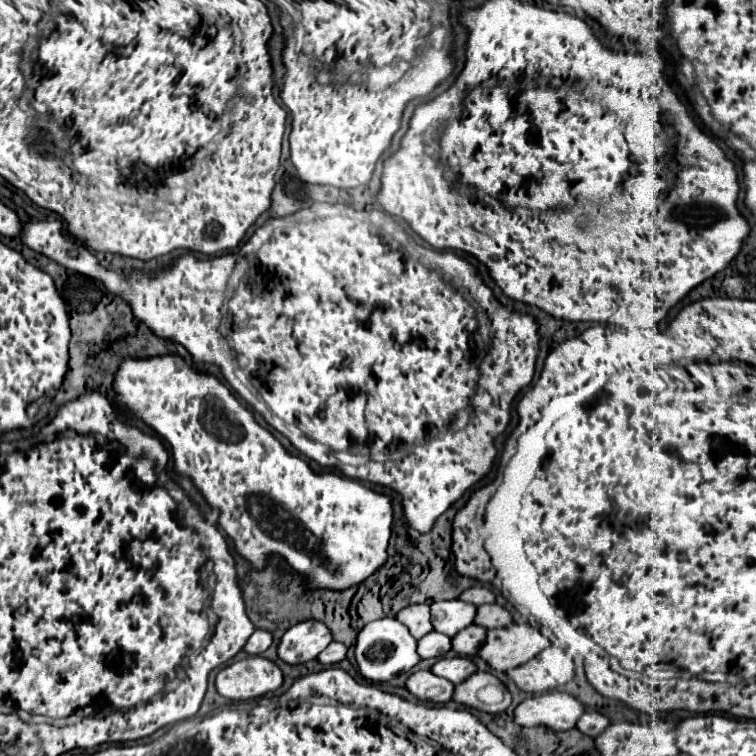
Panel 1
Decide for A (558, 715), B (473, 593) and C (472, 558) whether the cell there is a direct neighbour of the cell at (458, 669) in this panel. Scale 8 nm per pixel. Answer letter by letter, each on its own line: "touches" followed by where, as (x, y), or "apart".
A: apart
B: apart
C: apart

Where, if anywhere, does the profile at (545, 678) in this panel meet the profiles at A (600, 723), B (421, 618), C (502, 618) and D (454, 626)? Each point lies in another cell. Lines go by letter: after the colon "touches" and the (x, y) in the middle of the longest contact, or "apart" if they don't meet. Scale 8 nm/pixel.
A: apart
B: apart
C: apart
D: apart

